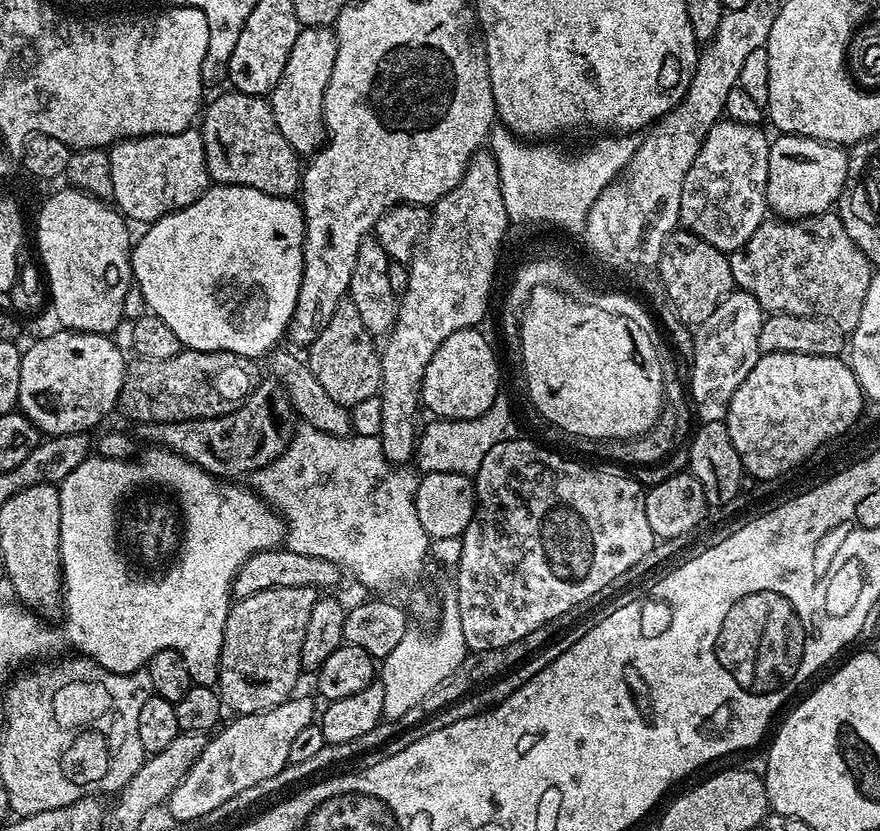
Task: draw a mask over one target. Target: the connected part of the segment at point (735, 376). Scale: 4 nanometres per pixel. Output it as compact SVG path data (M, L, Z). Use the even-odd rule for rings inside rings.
M733 290L718 306L718 310L706 318L695 329L696 345L692 348L692 384L690 380L690 396L693 401L700 404L709 404L716 408L727 405L728 400L742 382L746 382L746 376L754 370L754 366L760 361L762 355L758 346L758 334L762 334L762 326L766 319L764 308L754 298L754 294Z

